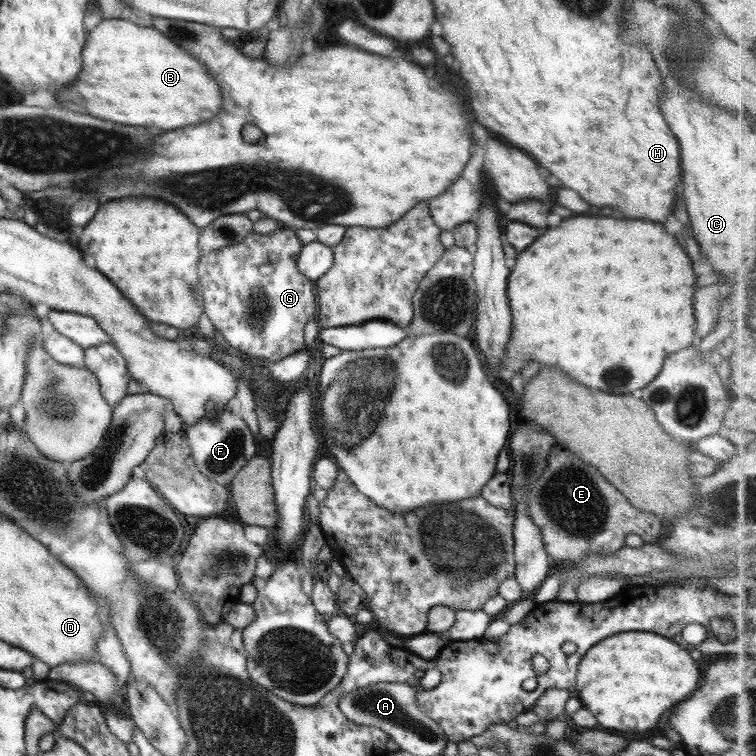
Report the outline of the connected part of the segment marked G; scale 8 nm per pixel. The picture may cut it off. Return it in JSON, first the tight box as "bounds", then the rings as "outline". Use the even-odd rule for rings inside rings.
{"bounds":[197,228,316,364],"outline":[[[278,228],[275,232],[271,234],[248,234],[243,241],[238,244],[227,246],[215,251],[209,251],[205,254],[203,258],[199,259],[199,266],[197,267],[197,276],[200,284],[200,296],[202,300],[202,312],[211,321],[214,330],[217,330],[221,336],[225,339],[226,347],[242,355],[242,357],[247,358],[251,361],[271,364],[293,354],[294,351],[300,351],[305,347],[303,343],[303,326],[310,318],[315,318],[316,312],[316,296],[314,293],[314,283],[308,278],[305,278],[296,268],[296,260],[298,257],[299,249],[301,249],[301,244],[295,237],[293,229],[289,228]]]}

